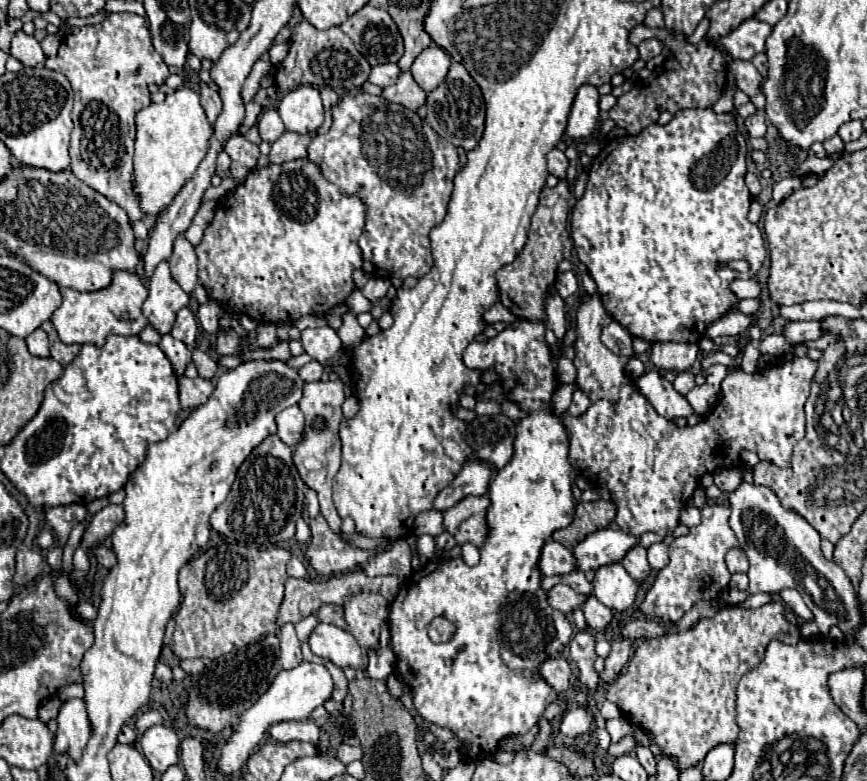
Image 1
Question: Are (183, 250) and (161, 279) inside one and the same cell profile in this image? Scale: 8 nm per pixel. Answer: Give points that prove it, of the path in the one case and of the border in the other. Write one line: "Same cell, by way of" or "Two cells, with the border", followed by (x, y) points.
Two cells, with the border (168, 261), (174, 280), (178, 282), (184, 292), (193, 296)

